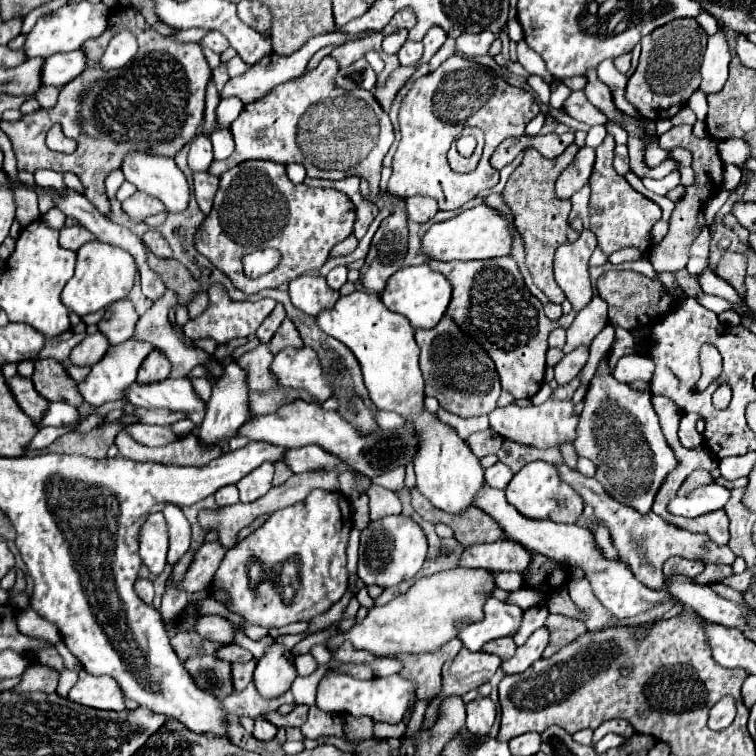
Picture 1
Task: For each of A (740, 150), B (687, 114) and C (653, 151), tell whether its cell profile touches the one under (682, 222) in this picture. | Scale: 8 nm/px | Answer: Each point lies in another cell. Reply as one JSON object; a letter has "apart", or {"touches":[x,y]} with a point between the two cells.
{"A":{"touches":[718,154]},"B":{"touches":[682,124]},"C":{"touches":[660,146]}}

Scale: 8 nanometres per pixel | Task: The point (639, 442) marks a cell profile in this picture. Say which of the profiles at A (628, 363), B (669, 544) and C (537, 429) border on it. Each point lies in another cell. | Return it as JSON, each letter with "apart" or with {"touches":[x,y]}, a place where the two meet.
{"A":{"touches":[618,380]},"B":{"touches":[619,501]},"C":{"touches":[576,428]}}

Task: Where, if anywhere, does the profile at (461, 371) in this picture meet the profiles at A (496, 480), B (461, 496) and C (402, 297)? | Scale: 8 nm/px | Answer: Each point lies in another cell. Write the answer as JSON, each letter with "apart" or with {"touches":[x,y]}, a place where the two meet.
{"A":"apart","B":{"touches":[419,363]},"C":{"touches":[433,327]}}

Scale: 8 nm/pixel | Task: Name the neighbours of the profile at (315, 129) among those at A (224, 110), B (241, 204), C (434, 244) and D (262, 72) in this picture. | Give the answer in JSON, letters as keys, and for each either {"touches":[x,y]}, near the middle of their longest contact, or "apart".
{"A":{"touches":[237,117]},"B":{"touches":[254,159]},"C":"apart","D":{"touches":[274,87]}}

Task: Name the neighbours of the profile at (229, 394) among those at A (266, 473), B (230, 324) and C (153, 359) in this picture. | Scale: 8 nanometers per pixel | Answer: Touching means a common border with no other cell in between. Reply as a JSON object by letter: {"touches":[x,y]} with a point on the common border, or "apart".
{"A":"apart","B":"apart","C":"apart"}

